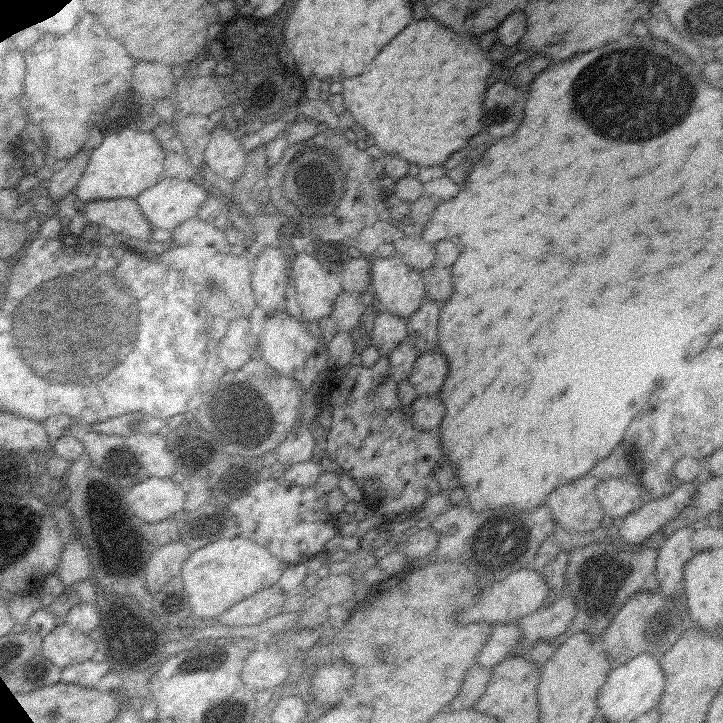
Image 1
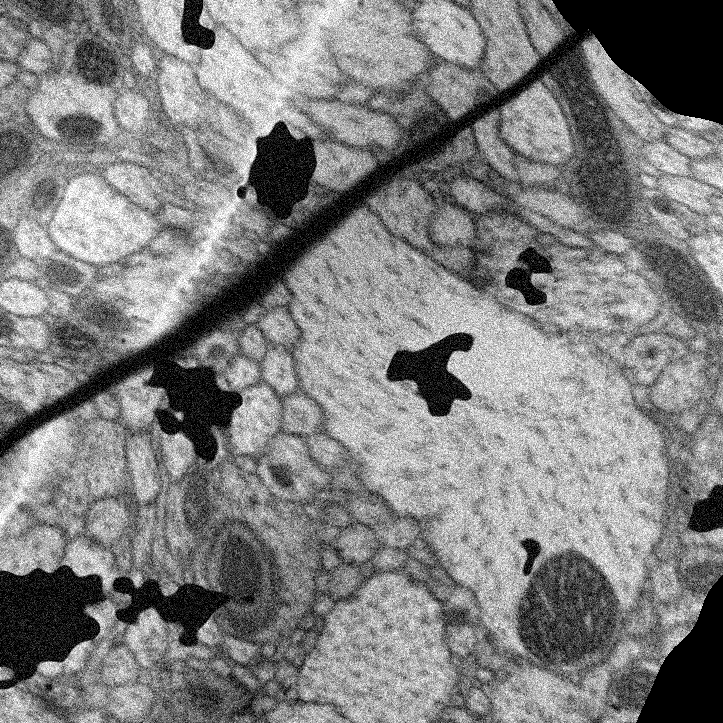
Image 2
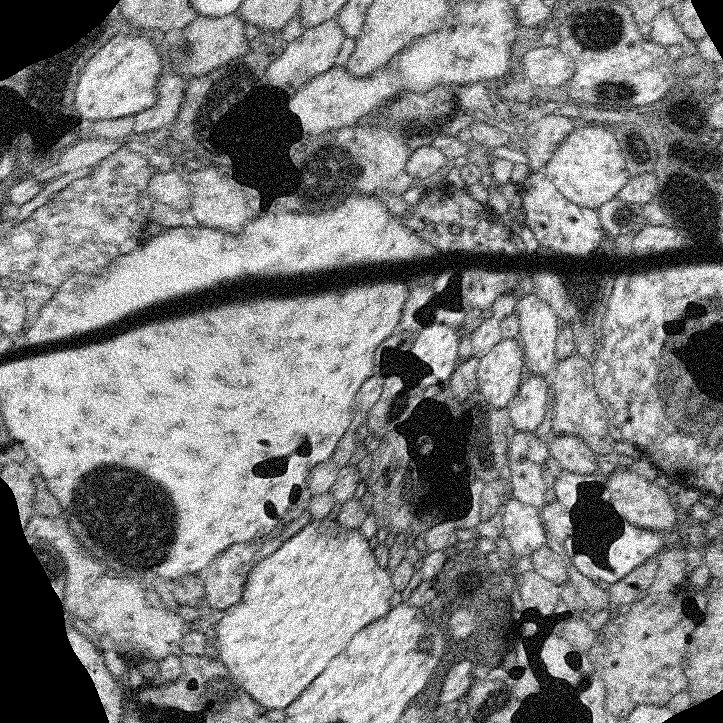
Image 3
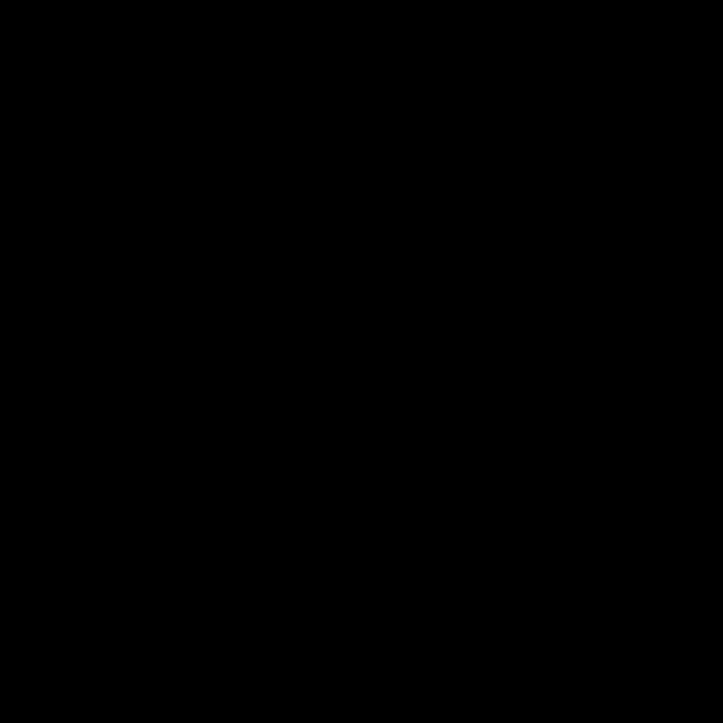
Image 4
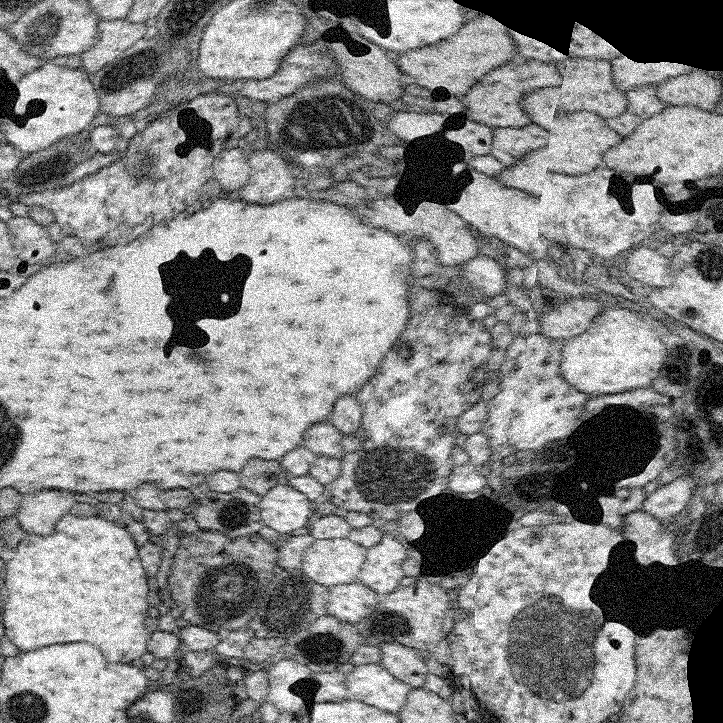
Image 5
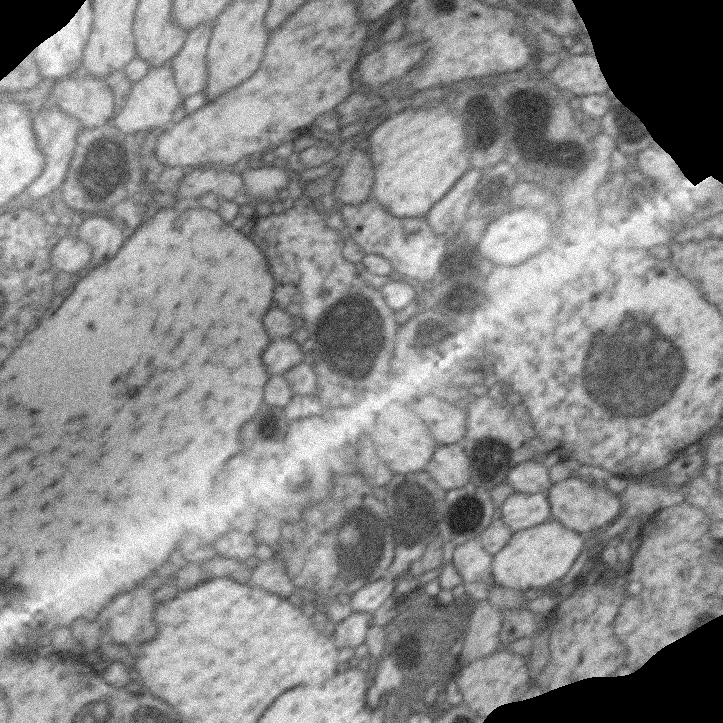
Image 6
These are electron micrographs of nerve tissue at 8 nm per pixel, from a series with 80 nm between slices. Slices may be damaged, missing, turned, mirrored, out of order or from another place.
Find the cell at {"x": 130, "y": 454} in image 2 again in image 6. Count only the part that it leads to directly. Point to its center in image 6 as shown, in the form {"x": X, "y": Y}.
{"x": 450, "y": 466}

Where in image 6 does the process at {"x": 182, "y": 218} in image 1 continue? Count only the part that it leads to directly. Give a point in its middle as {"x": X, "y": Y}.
{"x": 519, "y": 511}

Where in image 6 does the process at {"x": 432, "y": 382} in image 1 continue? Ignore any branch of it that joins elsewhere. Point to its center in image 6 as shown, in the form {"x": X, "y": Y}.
{"x": 279, "y": 357}

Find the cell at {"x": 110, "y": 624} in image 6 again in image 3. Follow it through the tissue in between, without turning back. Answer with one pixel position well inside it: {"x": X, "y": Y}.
{"x": 230, "y": 571}

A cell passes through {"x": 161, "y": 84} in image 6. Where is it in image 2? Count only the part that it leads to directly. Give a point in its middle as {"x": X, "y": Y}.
{"x": 347, "y": 124}

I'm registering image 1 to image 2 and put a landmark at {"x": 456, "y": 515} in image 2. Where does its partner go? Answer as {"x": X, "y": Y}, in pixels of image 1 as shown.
{"x": 493, "y": 197}

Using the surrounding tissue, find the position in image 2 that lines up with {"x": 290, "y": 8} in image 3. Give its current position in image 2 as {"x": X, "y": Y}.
{"x": 352, "y": 61}

